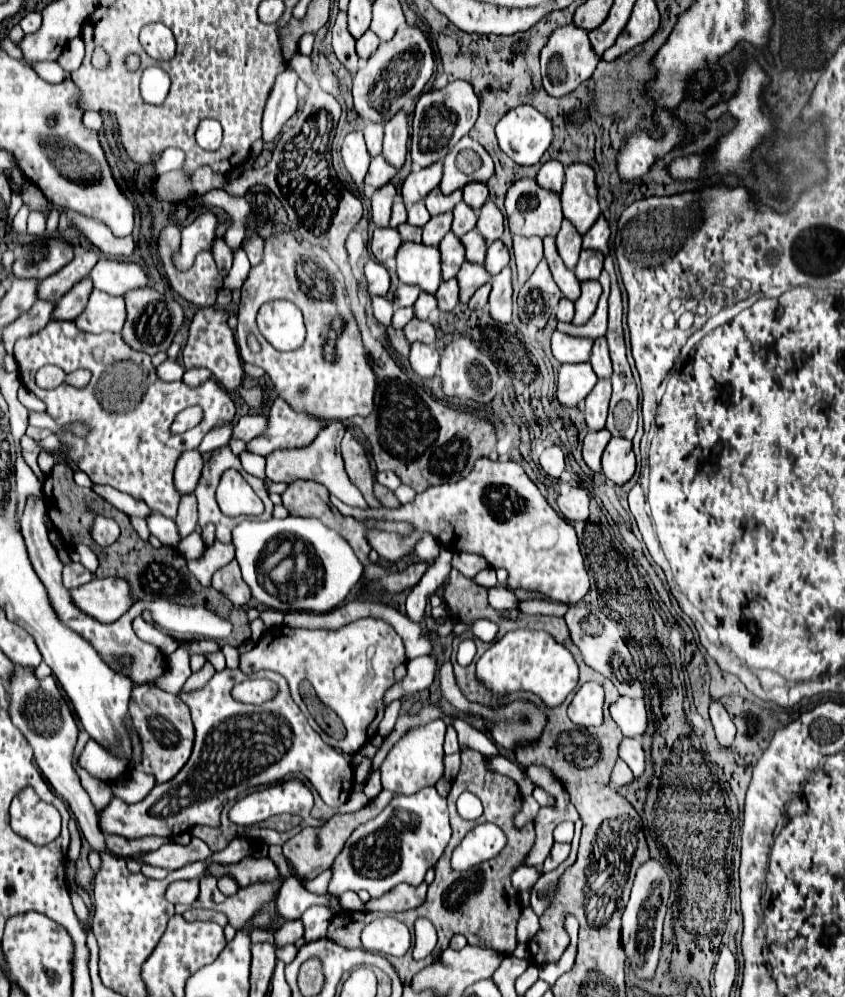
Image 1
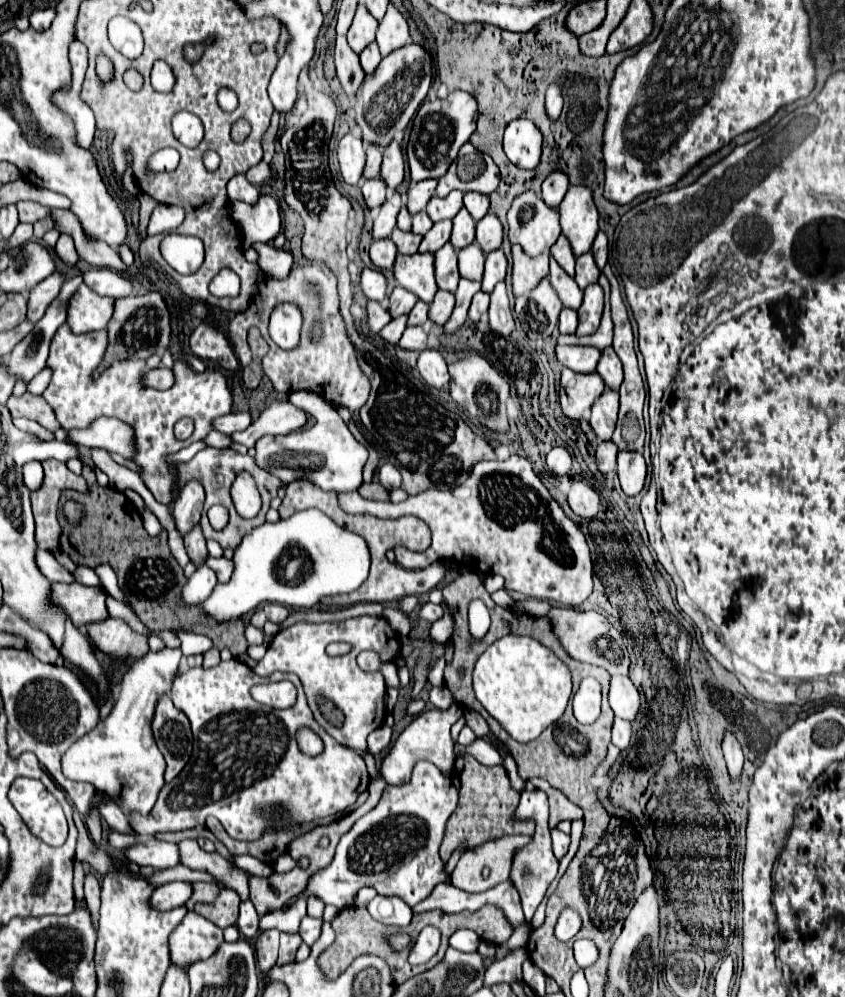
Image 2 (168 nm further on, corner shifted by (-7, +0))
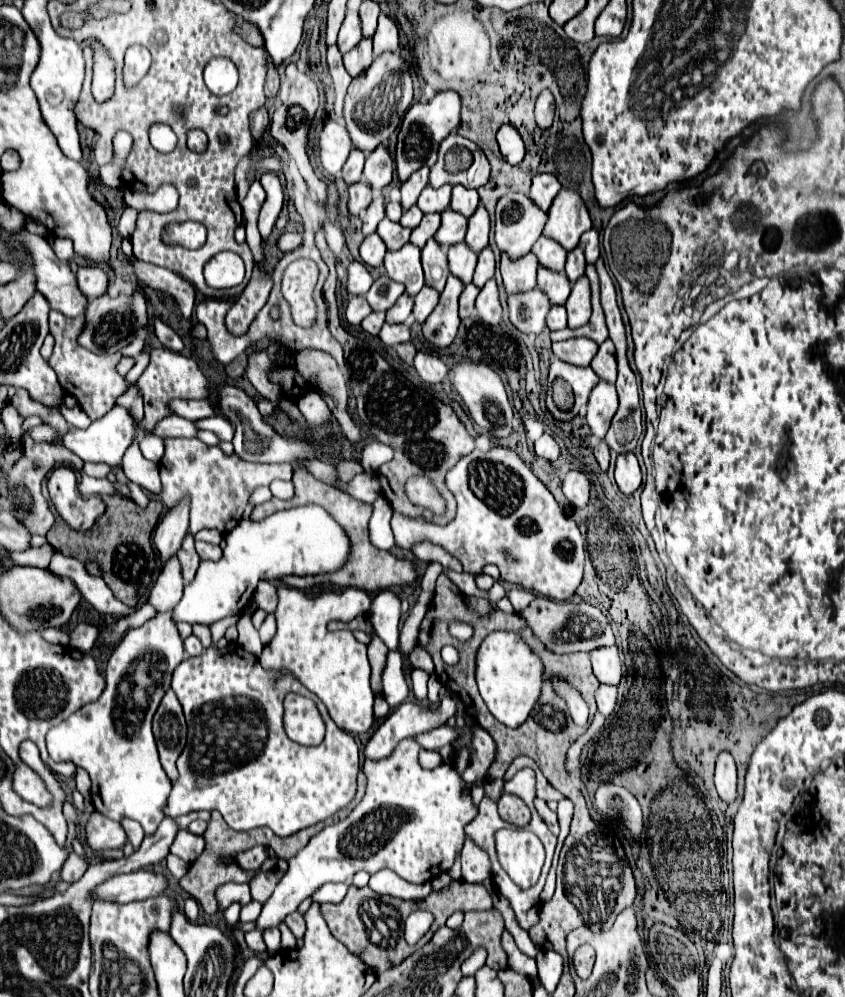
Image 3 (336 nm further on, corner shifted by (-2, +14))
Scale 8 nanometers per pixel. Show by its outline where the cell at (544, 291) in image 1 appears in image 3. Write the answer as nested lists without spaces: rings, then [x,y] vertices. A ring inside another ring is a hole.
[[[528,290],[508,296],[510,322],[524,334],[540,334],[546,326],[546,314],[550,310],[548,296],[540,290]]]

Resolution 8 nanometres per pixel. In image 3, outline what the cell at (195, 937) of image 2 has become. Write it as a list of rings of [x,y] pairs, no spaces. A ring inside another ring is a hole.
[[[188,898],[188,900],[186,900],[186,904],[184,904],[184,916],[186,916],[190,922],[198,922],[200,906],[198,906],[198,902],[194,902],[194,898]]]

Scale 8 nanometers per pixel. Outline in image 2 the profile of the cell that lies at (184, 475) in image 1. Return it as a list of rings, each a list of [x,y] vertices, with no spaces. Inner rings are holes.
[[[197,480],[189,482],[173,500],[173,520],[181,536],[185,536],[201,520],[205,492]]]

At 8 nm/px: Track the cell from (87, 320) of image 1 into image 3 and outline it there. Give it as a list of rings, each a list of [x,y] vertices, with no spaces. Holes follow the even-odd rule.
[[[24,230],[20,236],[14,236],[12,242],[14,242],[14,244],[22,244],[22,246],[26,248],[26,252],[30,252],[30,258],[32,258],[34,270],[36,270],[36,278],[38,278],[38,280],[36,280],[36,288],[38,288],[38,292],[42,292],[42,294],[48,298],[50,308],[62,312],[62,314],[68,316],[68,318],[82,316],[84,310],[86,310],[86,306],[88,306],[88,298],[80,292],[80,288],[78,288],[78,284],[76,284],[76,276],[74,276],[74,272],[70,270],[68,262],[58,260],[56,254],[52,252],[50,244],[48,244],[44,238],[34,236],[34,234],[26,232],[26,230]]]

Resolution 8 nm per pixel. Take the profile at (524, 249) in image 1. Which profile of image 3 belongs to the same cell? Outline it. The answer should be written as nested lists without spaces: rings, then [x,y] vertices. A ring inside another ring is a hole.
[[[532,252],[518,260],[512,260],[508,258],[508,254],[502,254],[500,272],[508,294],[532,290],[536,286],[536,270],[538,270],[538,260]]]

